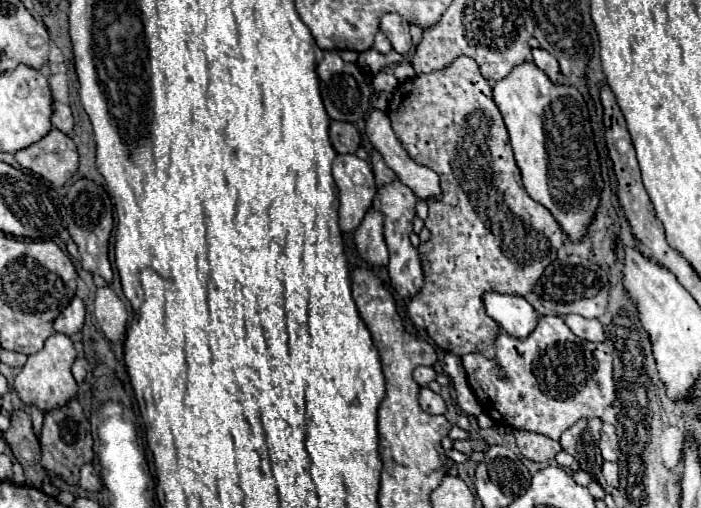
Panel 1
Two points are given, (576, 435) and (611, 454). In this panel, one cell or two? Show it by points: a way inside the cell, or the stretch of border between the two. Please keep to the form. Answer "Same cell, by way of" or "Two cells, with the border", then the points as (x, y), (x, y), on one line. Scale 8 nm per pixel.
Two cells, with the border (604, 423), (601, 430), (599, 442), (599, 448), (602, 454), (602, 459), (604, 461)

